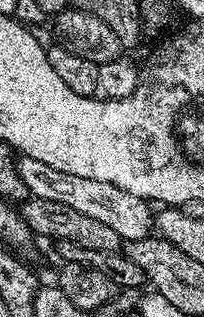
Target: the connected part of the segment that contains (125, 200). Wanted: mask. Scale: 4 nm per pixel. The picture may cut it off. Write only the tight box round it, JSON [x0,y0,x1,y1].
[16,157,153,242]

